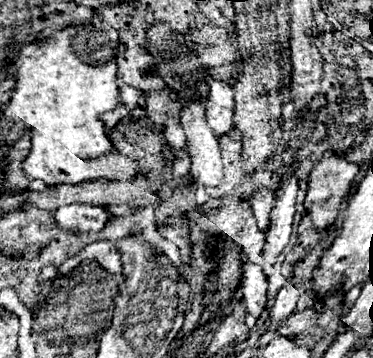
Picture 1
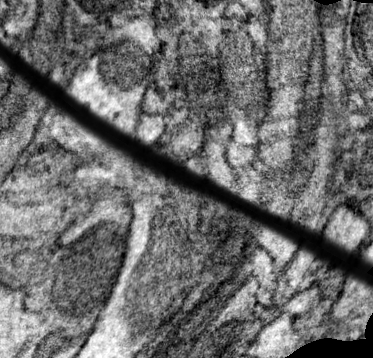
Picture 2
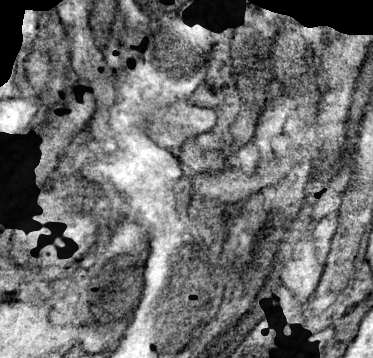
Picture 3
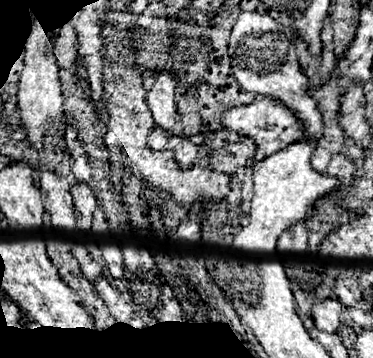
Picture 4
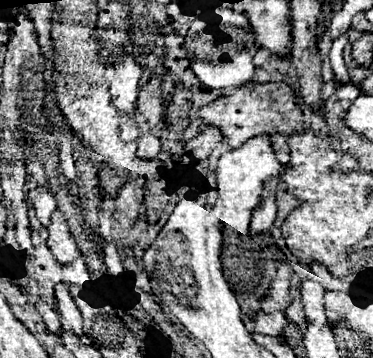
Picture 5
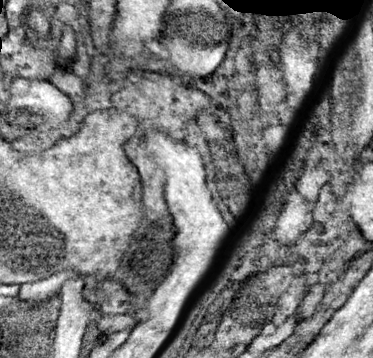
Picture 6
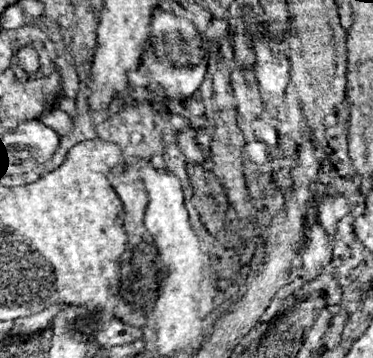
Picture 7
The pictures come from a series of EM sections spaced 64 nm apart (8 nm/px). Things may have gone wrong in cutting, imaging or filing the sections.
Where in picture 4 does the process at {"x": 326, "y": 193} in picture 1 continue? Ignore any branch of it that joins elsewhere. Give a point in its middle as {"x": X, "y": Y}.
{"x": 17, "y": 199}

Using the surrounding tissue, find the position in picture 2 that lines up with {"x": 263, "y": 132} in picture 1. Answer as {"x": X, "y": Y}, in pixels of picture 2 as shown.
{"x": 284, "y": 176}

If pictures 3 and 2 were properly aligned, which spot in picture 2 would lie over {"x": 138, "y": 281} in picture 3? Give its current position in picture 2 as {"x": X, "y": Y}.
{"x": 120, "y": 249}

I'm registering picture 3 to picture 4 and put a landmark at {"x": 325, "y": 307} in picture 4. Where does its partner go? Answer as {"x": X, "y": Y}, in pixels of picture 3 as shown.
{"x": 97, "y": 330}

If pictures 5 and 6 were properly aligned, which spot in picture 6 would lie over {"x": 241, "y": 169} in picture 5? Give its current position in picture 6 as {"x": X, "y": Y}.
{"x": 175, "y": 160}

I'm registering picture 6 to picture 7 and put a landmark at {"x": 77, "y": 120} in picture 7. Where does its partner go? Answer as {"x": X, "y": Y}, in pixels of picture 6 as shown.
{"x": 93, "y": 87}

